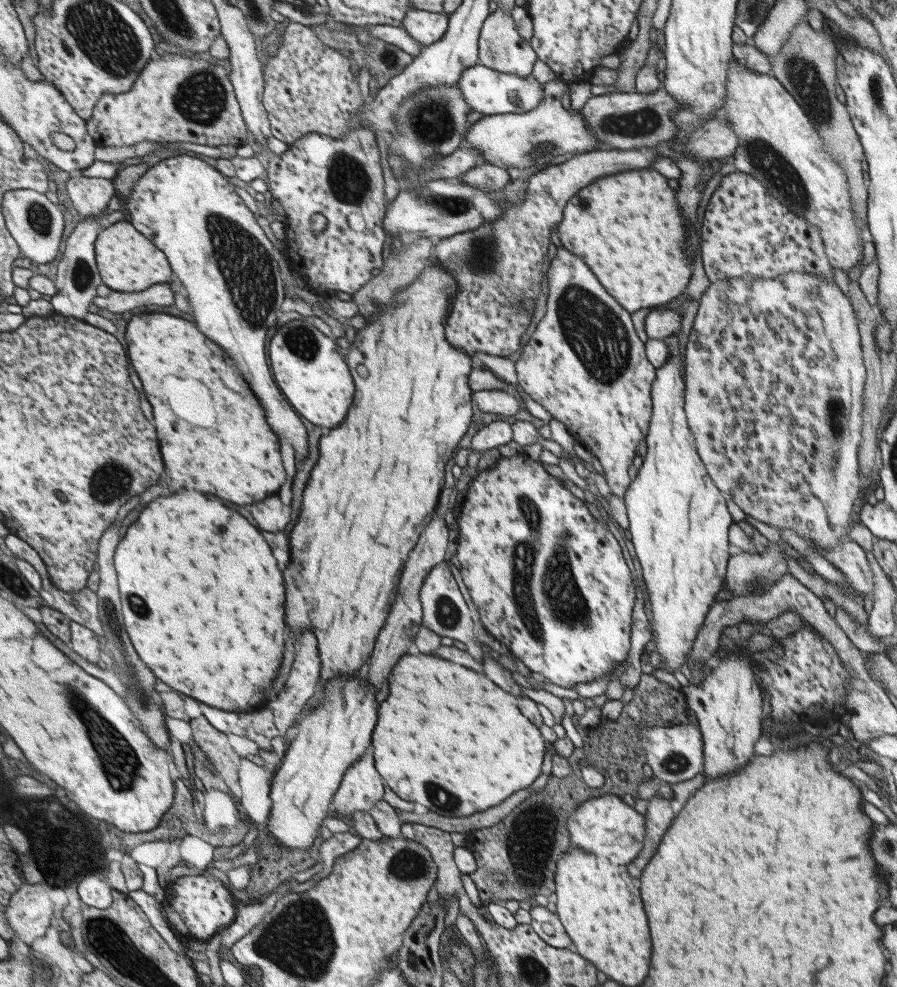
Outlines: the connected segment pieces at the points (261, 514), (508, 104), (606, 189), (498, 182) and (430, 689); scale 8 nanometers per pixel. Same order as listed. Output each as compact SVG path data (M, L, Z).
M278 496L257 502L257 504L249 506L249 510L251 510L253 518L257 520L257 526L261 526L267 532L285 530L285 526L287 524L292 526L297 518L293 514L293 506L285 506Z
M481 64L471 65L461 72L456 83L461 97L471 111L483 116L491 114L522 114L536 109L543 99L541 85L535 78L520 78L515 74L501 74L500 71Z
M631 170L599 178L593 186L585 186L585 190L569 202L569 210L564 210L563 216L565 222L561 222L557 229L557 241L567 250L573 250L573 254L589 266L599 284L605 286L607 294L617 298L617 302L621 302L621 306L630 313L639 308L665 304L685 288L691 274L687 260L688 222L677 206L675 194L667 186L667 180L655 170Z
M481 162L479 165L465 171L460 181L491 193L503 189L509 180L506 169L499 168L499 166L491 163Z
M405 654L405 656L401 656L397 660L397 666L393 666L391 676L389 676L389 694L387 694L387 700L383 700L379 704L379 710L377 710L377 734L373 734L373 758L375 758L377 772L381 774L381 778L385 778L385 784L399 798L411 800L411 802L419 802L427 810L433 810L433 812L446 817L467 816L467 814L485 810L489 806L495 806L501 800L505 800L511 792L529 786L539 776L543 752L546 752L543 738L539 736L535 725L529 722L525 716L519 714L513 696L507 694L507 692L503 692L501 688L497 688L483 674L477 674L477 672L473 672L469 668L459 666L459 664L453 664L453 662L435 658L435 656L425 656L425 654L419 654L419 656L407 656Z

